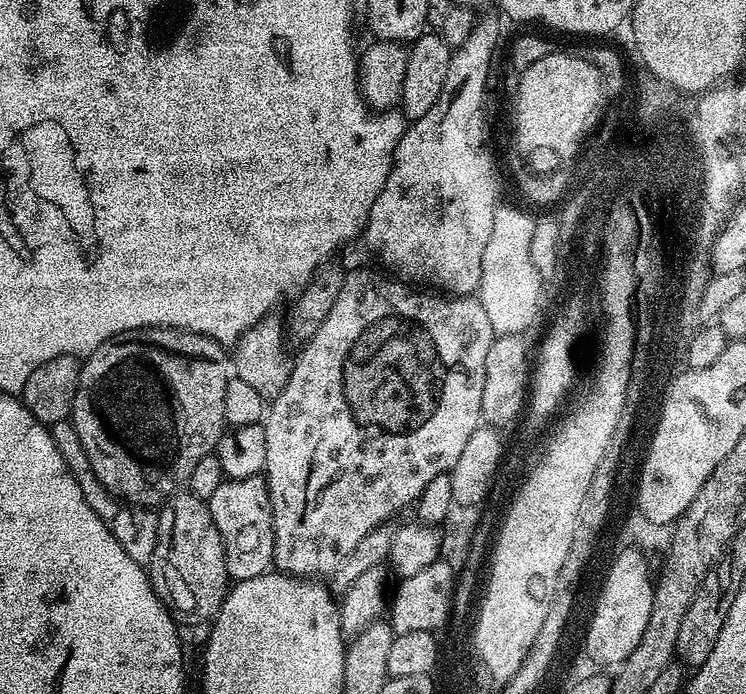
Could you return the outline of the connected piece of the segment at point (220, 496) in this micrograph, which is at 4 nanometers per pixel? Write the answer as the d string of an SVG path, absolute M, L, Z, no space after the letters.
M263 475L241 480L225 479L206 501L214 526L222 534L226 570L233 581L258 578L273 567L274 526L268 482Z

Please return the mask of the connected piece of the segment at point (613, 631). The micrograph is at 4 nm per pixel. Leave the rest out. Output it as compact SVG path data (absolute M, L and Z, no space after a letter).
M624 552L612 568L588 638L588 650L602 668L622 664L623 657L640 644L653 609L653 590L654 584L646 584L642 558L636 552Z

